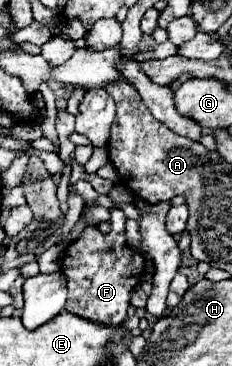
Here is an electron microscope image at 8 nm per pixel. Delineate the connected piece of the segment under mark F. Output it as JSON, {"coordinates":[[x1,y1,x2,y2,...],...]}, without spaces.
{"coordinates":[[113,206,109,212,111,232,103,234,97,226,87,226,65,250,61,266,69,288,65,310,99,324,121,324,127,318,129,296,145,274,145,258,143,254,131,250,125,240,125,212,117,206]]}

